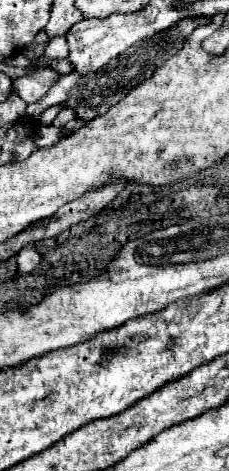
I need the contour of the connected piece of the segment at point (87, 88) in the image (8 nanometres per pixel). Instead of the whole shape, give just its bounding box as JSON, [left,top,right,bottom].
[64,18,210,122]

